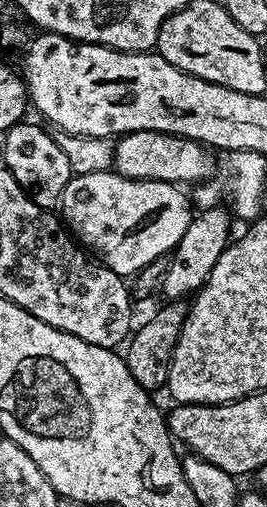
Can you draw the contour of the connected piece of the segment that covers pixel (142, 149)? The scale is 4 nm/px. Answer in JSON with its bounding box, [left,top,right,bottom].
[113,131,214,187]

